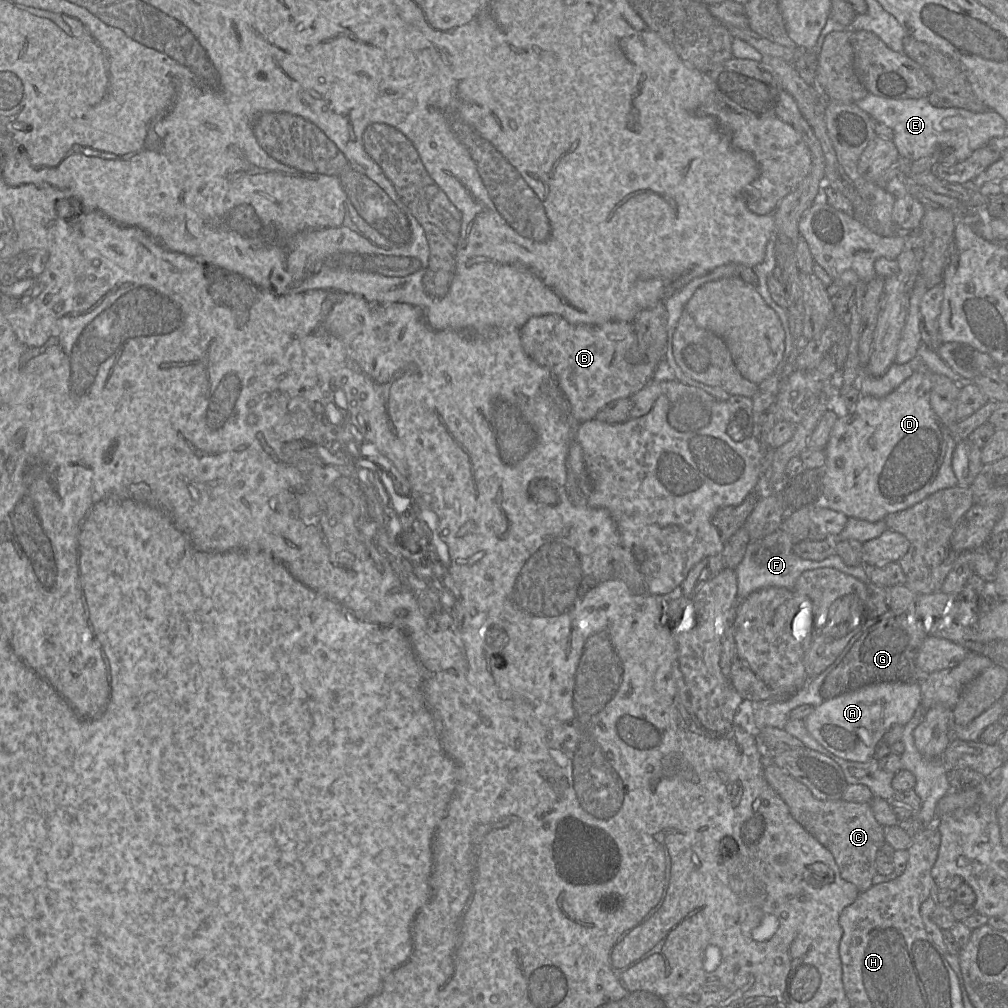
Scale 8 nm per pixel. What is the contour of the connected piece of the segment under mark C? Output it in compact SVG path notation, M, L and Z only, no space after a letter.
M772 762L765 763L764 777L786 803L793 818L831 852L841 877L854 884L860 893L868 890L877 873L877 852L885 843L883 827L875 819L870 804L847 802L843 799L818 800L804 784Z

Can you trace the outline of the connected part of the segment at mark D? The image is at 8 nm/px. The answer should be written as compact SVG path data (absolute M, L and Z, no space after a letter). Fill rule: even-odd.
M915 371L884 397L861 396L855 406L834 423L825 447L822 481L824 506L848 518L877 522L892 513L914 506L931 494L958 485L952 468L957 441L930 404L931 380Z

